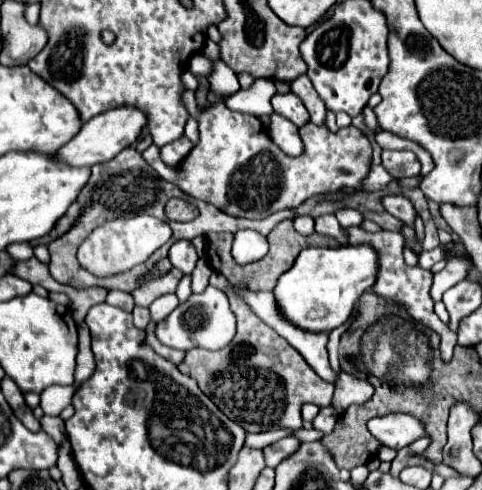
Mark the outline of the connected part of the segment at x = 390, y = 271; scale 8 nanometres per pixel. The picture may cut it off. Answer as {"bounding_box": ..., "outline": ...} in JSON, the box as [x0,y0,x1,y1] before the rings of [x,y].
{"bounding_box":[347,228,457,360],"outline":[[[347,228],[347,236],[349,236],[349,244],[373,244],[375,250],[379,252],[379,278],[373,286],[373,290],[385,298],[391,298],[395,302],[399,302],[413,320],[421,322],[423,326],[431,328],[433,332],[439,334],[441,344],[441,358],[443,360],[451,360],[453,356],[453,348],[457,344],[457,334],[453,330],[449,330],[447,324],[443,324],[437,314],[433,312],[433,298],[429,294],[431,284],[433,284],[433,272],[431,270],[423,270],[423,268],[411,268],[405,264],[403,260],[403,248],[405,248],[405,238],[399,232],[389,232],[389,230],[379,230],[375,234],[365,232],[361,228]]]}

